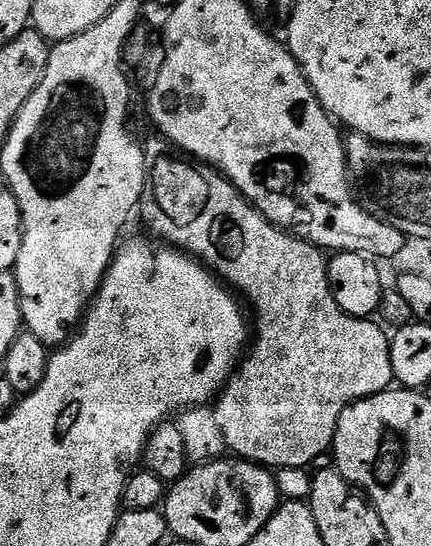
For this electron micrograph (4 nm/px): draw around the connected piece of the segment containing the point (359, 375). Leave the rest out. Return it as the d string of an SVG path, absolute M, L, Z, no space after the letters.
M157 140L144 145L146 160L153 164L146 174L140 217L142 213L151 229L149 232L157 240L201 261L235 294L250 300L252 344L212 405L220 435L224 435L226 448L235 458L271 471L288 467L306 469L325 449L327 452L333 446L340 415L344 415L348 406L365 397L385 393L395 384L391 338L388 333L386 337L387 330L377 320L353 317L340 311L328 283L328 257L323 250L273 225L217 169L190 159L173 161L166 157L172 153L170 142Z

